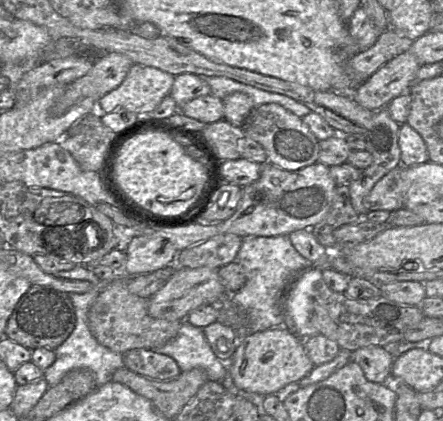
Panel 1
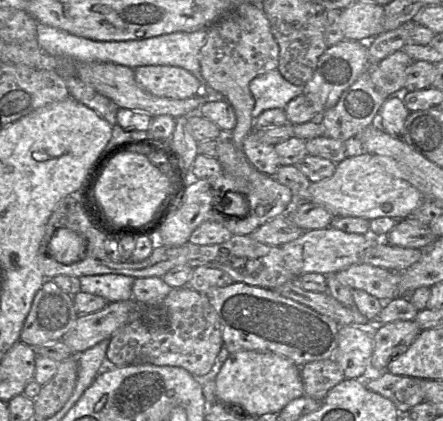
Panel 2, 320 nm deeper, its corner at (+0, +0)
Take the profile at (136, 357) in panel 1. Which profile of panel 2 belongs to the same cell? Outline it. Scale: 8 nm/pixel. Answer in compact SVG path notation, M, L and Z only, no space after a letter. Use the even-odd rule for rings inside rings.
M187 286L172 288L162 299L155 302L134 304L126 322L111 336L106 358L115 367L150 364L154 366L180 367L197 379L203 379L212 369L223 347L220 319L205 293Z

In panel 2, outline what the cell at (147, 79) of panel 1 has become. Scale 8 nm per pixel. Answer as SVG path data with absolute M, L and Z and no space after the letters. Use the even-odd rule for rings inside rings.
M148 65L134 69L135 80L147 92L170 99L186 99L200 87L199 80L188 70L170 65Z

